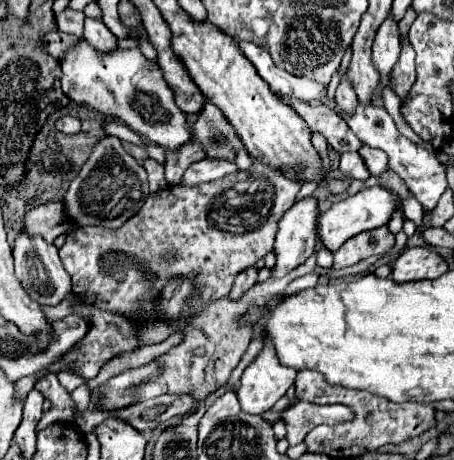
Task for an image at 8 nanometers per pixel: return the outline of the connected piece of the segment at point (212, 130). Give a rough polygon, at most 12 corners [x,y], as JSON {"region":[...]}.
{"region":[[209,102],[193,126],[193,142],[209,158],[253,164],[231,124]]}

